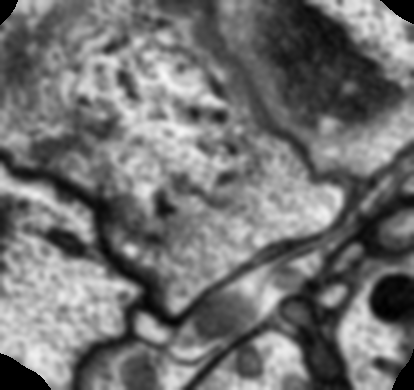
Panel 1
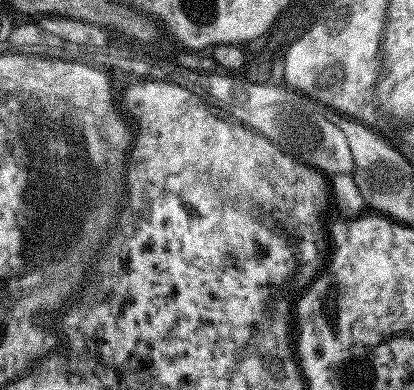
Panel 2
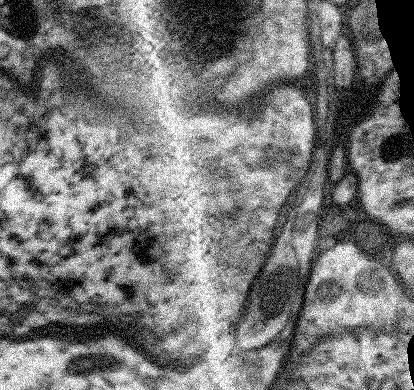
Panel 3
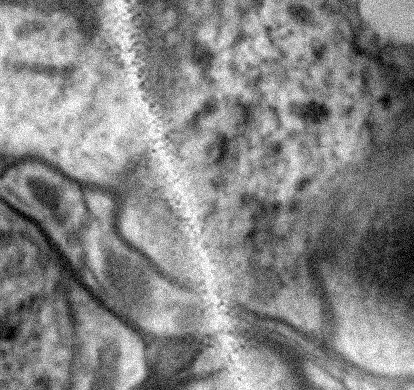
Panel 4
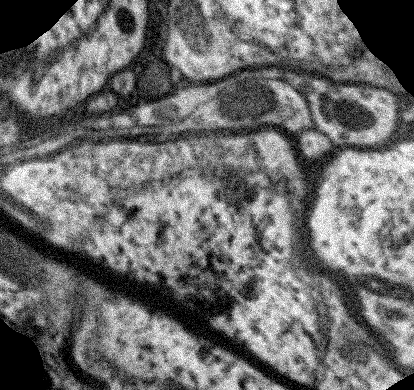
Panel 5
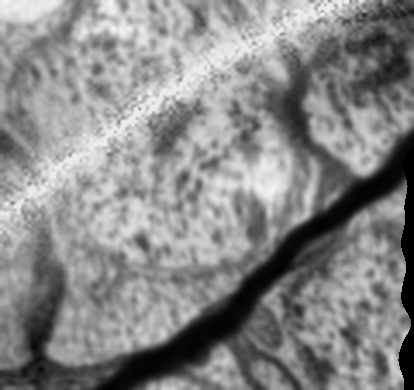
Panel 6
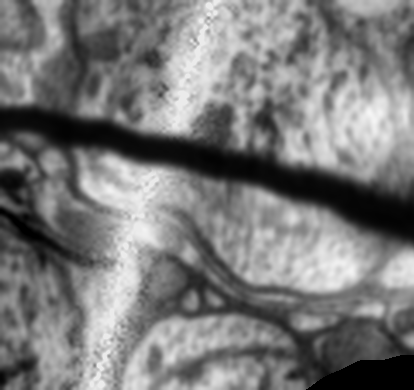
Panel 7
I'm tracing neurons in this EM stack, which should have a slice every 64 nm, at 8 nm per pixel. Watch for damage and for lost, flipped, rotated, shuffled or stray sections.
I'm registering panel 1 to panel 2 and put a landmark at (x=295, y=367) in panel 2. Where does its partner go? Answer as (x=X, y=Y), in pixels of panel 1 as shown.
(x=29, y=171)

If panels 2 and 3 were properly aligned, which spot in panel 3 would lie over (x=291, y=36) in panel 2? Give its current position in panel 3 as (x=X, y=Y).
(x=363, y=238)

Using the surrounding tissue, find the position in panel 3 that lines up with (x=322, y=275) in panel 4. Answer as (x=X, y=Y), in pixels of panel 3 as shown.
(x=239, y=85)

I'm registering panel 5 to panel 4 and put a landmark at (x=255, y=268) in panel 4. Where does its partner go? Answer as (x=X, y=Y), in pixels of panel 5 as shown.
(x=104, y=185)

